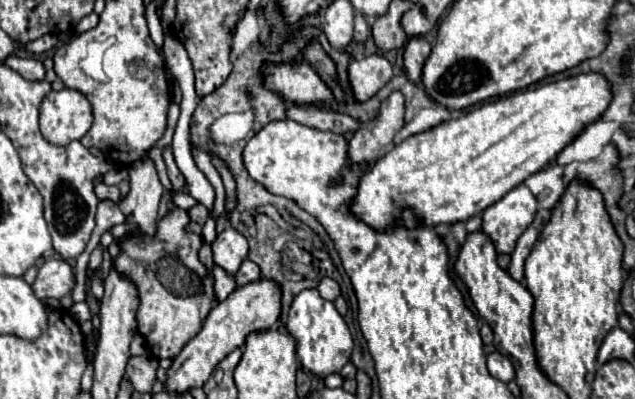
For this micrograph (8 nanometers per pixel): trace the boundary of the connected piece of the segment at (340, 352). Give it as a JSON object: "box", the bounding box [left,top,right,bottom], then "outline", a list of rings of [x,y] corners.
{"box":[287,290,353,378],"outline":[[[303,290],[295,296],[287,318],[287,330],[297,340],[297,354],[301,366],[319,378],[339,372],[351,360],[353,350],[351,332],[341,314],[335,310],[335,304],[323,300],[317,290]]]}

